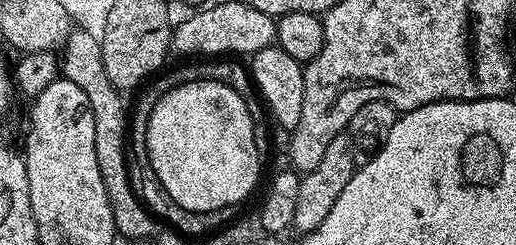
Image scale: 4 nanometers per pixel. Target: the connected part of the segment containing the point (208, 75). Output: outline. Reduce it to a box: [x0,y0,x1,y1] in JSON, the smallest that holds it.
[128,57,268,217]

